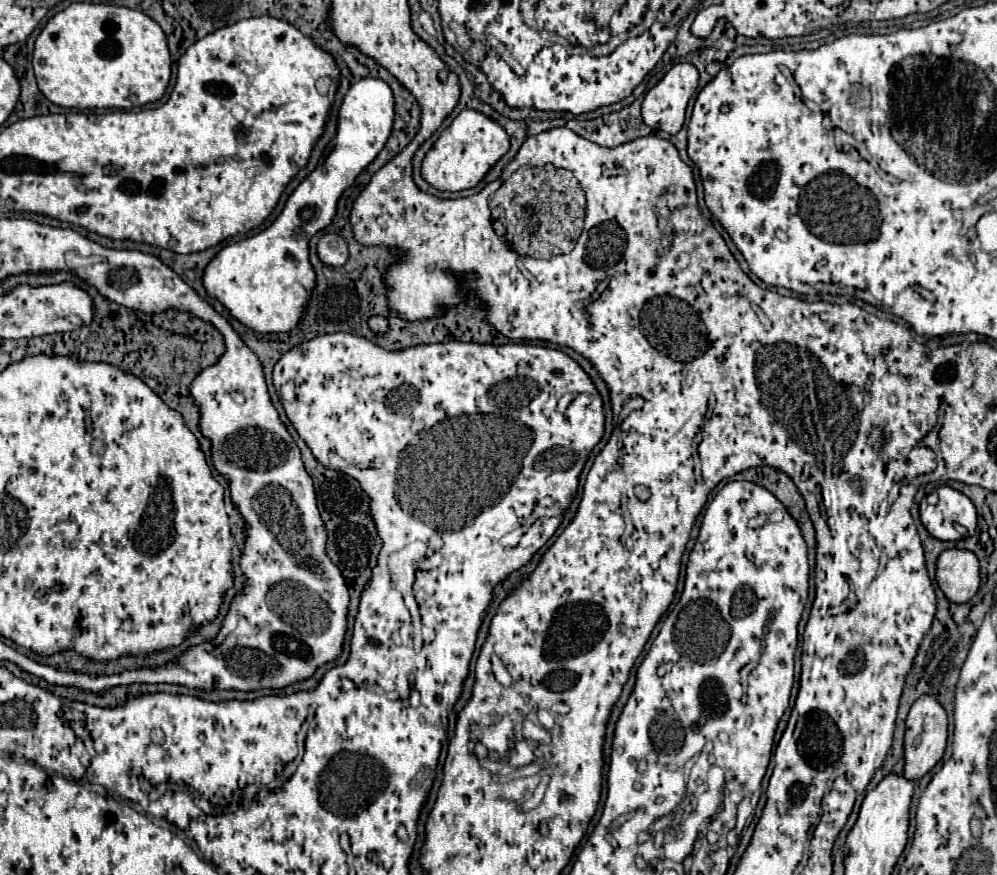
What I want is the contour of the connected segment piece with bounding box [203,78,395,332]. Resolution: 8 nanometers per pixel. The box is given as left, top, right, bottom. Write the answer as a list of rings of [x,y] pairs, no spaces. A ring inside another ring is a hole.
[[[363,78],[355,82],[339,106],[335,148],[321,168],[313,170],[293,190],[269,228],[223,246],[207,264],[203,272],[205,292],[217,298],[233,318],[255,332],[289,332],[297,326],[309,292],[315,286],[315,272],[309,262],[309,238],[329,226],[343,190],[381,152],[393,126],[393,114],[393,92],[383,80]]]

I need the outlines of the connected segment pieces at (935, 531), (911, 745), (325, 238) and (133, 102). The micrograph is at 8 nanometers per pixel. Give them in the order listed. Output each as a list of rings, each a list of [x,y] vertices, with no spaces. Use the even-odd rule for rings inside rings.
[[[941,486],[937,494],[939,502],[935,506],[921,500],[919,514],[927,532],[937,540],[961,540],[961,534],[955,530],[955,524],[961,524],[973,534],[977,526],[973,502],[949,486]]]
[[[921,696],[909,710],[907,716],[907,732],[905,732],[905,766],[903,778],[905,780],[919,780],[923,778],[941,758],[947,744],[947,714],[941,704],[933,696]]]
[[[335,232],[323,234],[317,242],[317,256],[323,264],[339,268],[347,262],[347,242]]]
[[[73,2],[57,12],[35,40],[31,64],[43,96],[61,108],[131,110],[161,100],[171,78],[161,26],[143,12],[115,4]]]

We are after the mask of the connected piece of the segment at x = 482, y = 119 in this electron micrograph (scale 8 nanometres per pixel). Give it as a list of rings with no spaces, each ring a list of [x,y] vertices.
[[[461,110],[425,154],[421,164],[421,176],[437,190],[457,192],[473,188],[481,182],[487,170],[507,152],[507,148],[509,136],[497,122],[475,110]]]

